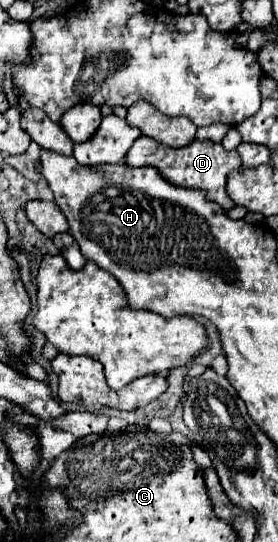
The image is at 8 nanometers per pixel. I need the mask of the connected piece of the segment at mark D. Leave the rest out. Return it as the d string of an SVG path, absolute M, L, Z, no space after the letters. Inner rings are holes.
M140 137L128 151L126 163L132 167L156 167L158 173L168 181L174 183L176 187L184 189L200 189L206 191L206 199L218 203L222 209L232 209L234 203L226 195L226 177L230 171L238 171L242 167L238 151L226 151L220 143L210 143L210 141L198 141L194 139L190 145L172 149L166 145L160 145L148 137Z

